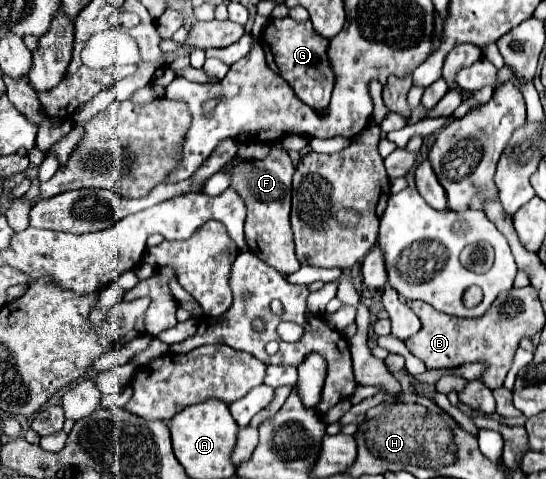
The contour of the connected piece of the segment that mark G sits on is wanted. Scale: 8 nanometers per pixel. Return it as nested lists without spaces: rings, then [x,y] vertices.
[[[291,17],[285,19],[269,19],[265,31],[259,37],[267,67],[281,75],[295,91],[295,95],[313,109],[325,109],[329,105],[329,97],[333,91],[333,69],[327,59],[329,41],[315,33],[311,21],[295,21]]]

